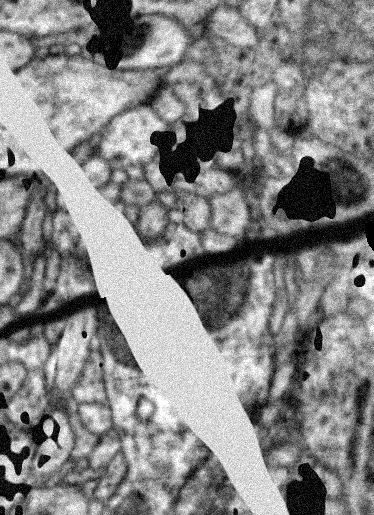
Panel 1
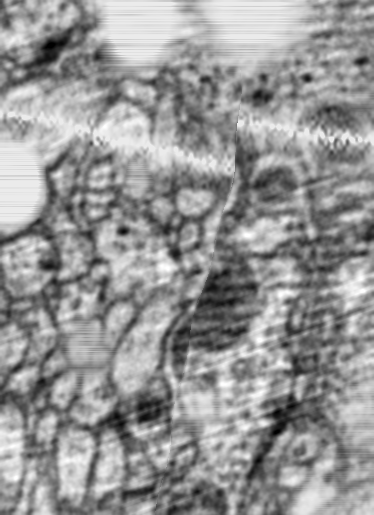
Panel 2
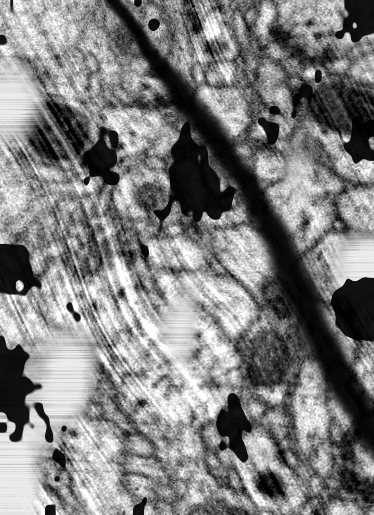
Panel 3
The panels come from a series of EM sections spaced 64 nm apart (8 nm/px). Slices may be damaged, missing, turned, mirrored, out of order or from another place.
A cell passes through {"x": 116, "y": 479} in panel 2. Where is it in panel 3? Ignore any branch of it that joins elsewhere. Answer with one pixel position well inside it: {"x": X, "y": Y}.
{"x": 306, "y": 400}

